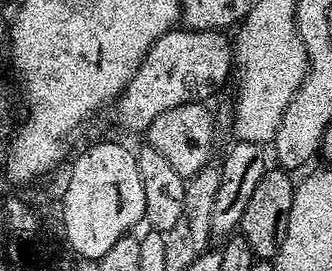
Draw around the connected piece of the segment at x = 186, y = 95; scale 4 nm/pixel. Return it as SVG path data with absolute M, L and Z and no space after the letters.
M173 28L162 35L118 99L121 124L128 130L146 132L162 112L170 112L170 108L185 106L187 102L203 103L208 100L204 98L222 89L234 74L234 46L228 43L228 36L218 30L187 28Z

